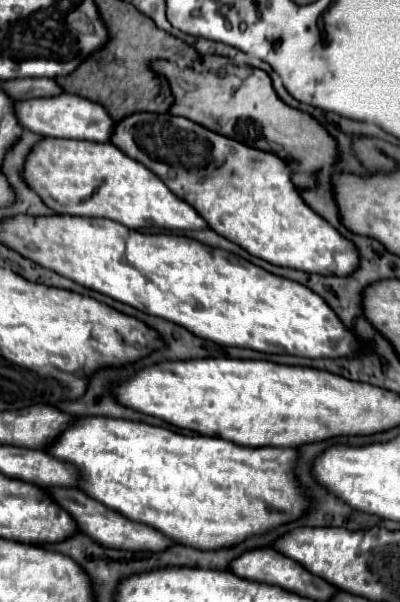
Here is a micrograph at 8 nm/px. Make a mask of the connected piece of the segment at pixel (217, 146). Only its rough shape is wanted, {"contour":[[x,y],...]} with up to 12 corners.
{"contour":[[187,118],[121,120],[113,144],[217,234],[337,276],[357,246],[293,168]]}

